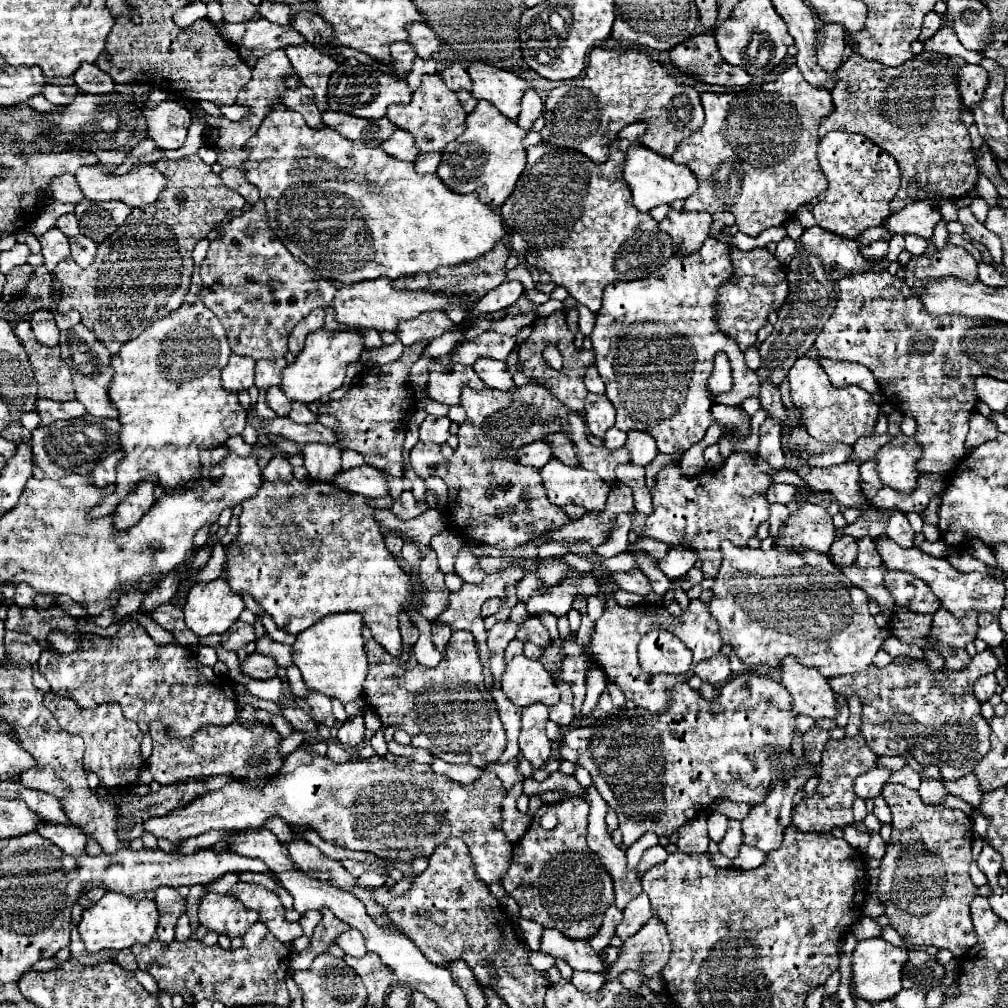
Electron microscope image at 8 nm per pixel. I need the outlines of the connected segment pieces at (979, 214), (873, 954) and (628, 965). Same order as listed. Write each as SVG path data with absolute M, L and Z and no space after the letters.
M972 198L972 204L970 204L970 210L972 210L972 214L984 224L984 220L986 220L986 214L988 214L988 204L982 200L982 198Z
M882 938L860 940L854 948L852 956L852 980L854 980L854 996L872 1000L888 1000L902 990L902 968L908 962L908 948L892 946Z
M652 918L642 930L638 930L632 938L628 938L622 948L618 960L608 966L604 980L618 980L620 974L632 970L644 978L660 974L670 956L670 940L664 930L664 924L658 918Z

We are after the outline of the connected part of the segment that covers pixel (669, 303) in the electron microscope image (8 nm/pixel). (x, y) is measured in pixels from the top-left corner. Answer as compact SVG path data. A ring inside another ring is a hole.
M708 238L708 240L704 242L704 246L702 246L700 250L696 250L696 254L688 254L686 258L672 256L672 258L668 258L668 262L664 262L664 266L662 266L658 272L654 272L654 274L650 274L650 276L640 278L640 280L632 280L632 282L620 282L620 284L616 284L616 286L608 286L608 288L604 290L602 308L600 308L600 312L596 314L596 324L594 324L594 330L592 330L592 334L590 334L590 340L592 340L592 350L594 350L594 354L596 354L596 368L598 368L602 380L604 380L604 384L606 384L606 396L608 396L608 400L610 400L610 402L614 404L614 408L616 408L616 428L618 428L618 430L644 430L644 432L652 434L652 438L656 440L658 450L660 450L662 454L672 454L672 452L676 452L678 448L688 450L692 444L696 444L698 440L702 440L702 438L704 438L704 432L706 432L708 426L714 422L714 418L712 418L712 406L714 406L716 402L718 402L718 404L724 404L724 406L738 406L738 404L742 404L744 400L748 400L750 396L760 396L760 382L758 382L756 374L744 364L742 350L738 348L738 344L736 344L730 336L722 334L722 332L716 328L716 324L714 324L714 316L716 316L716 300L714 300L714 298L716 298L716 288L718 288L718 284L722 284L722 282L728 280L730 276L732 276L732 262L730 262L730 258L728 258L728 244L722 244L722 242L718 242L716 238ZM720 350L726 352L728 358L730 358L734 386L732 386L732 390L726 392L726 394L710 396L708 390L706 390L706 380L708 380L710 370L712 370L714 354L720 352Z

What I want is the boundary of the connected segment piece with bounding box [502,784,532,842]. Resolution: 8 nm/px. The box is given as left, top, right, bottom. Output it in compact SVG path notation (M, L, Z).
M516 784L514 788L508 790L502 802L502 830L506 832L506 838L510 842L516 842L532 822L532 816L520 814L516 808L516 800L520 794L522 794L522 784Z

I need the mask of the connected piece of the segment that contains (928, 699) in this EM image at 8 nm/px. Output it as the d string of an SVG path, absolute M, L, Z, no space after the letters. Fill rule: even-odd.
M896 656L892 664L888 664L886 668L870 666L866 672L852 674L852 676L836 676L836 678L830 678L828 682L836 694L860 698L862 702L860 734L864 736L864 740L868 742L868 748L874 754L902 756L910 752L918 760L918 764L938 766L944 780L960 780L974 770L976 762L980 762L980 758L988 752L988 746L990 746L988 742L990 724L980 714L980 702L972 696L972 686L980 674L986 674L986 672L976 672L974 660L970 662L966 670L950 674L942 670L932 672L930 666L926 666L924 662L916 658Z

